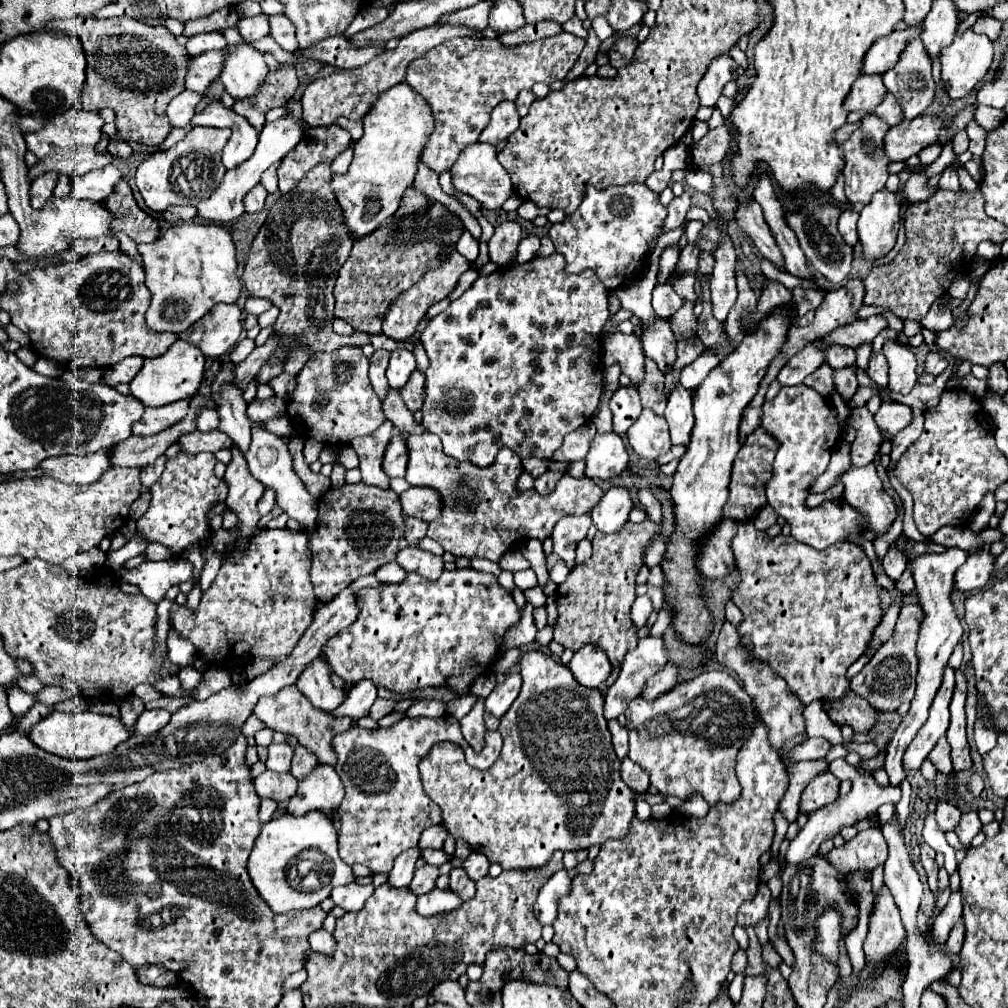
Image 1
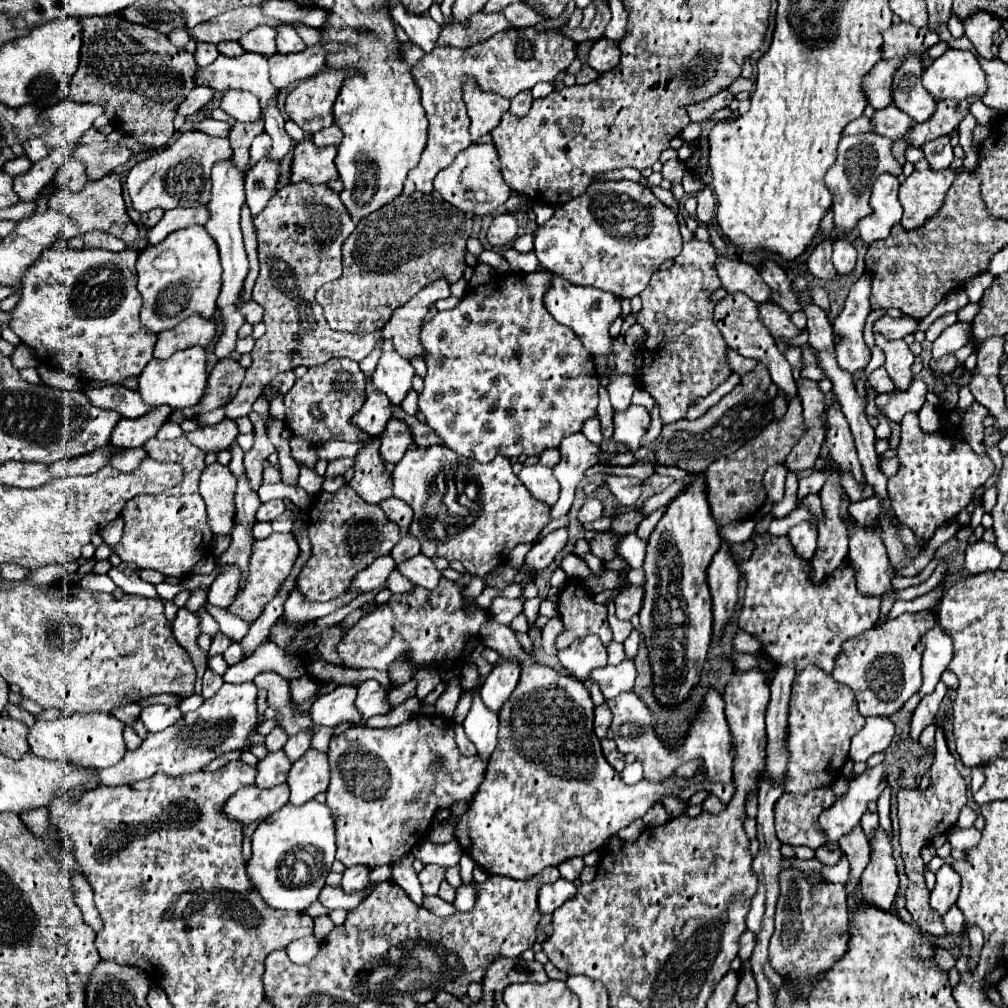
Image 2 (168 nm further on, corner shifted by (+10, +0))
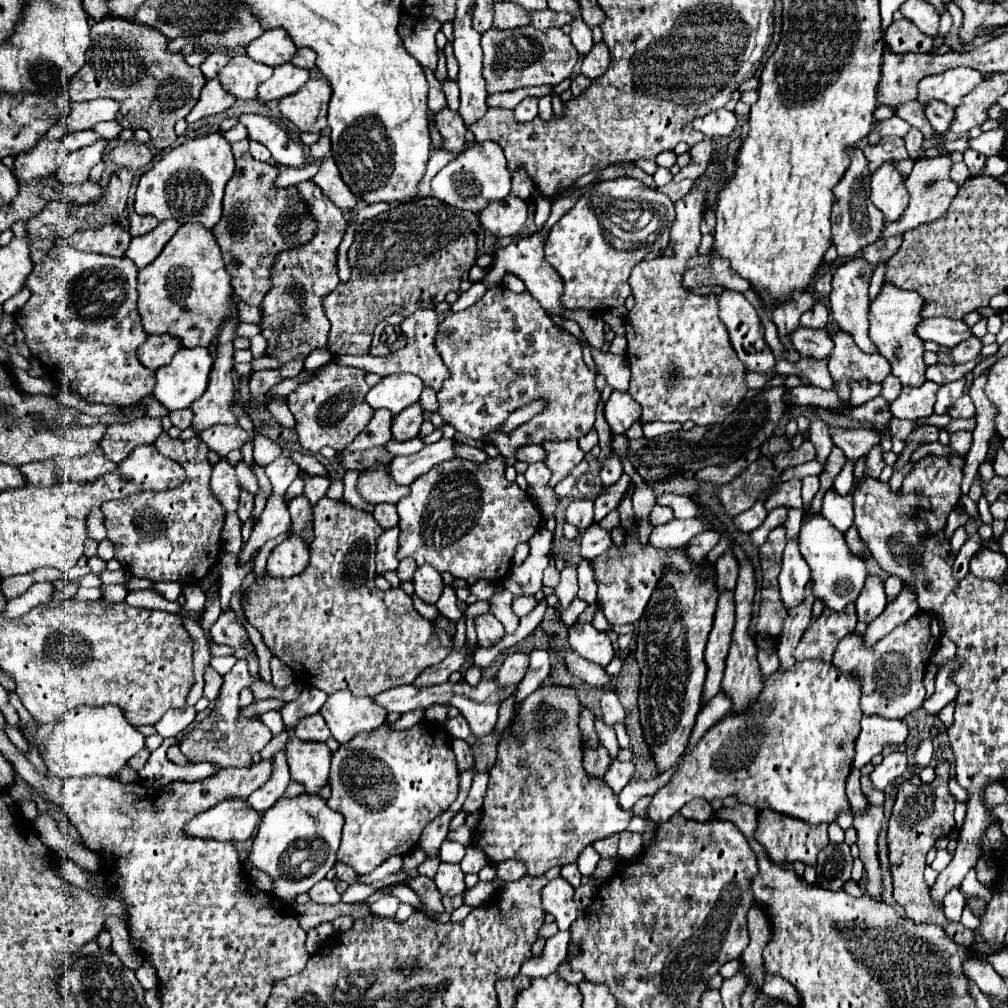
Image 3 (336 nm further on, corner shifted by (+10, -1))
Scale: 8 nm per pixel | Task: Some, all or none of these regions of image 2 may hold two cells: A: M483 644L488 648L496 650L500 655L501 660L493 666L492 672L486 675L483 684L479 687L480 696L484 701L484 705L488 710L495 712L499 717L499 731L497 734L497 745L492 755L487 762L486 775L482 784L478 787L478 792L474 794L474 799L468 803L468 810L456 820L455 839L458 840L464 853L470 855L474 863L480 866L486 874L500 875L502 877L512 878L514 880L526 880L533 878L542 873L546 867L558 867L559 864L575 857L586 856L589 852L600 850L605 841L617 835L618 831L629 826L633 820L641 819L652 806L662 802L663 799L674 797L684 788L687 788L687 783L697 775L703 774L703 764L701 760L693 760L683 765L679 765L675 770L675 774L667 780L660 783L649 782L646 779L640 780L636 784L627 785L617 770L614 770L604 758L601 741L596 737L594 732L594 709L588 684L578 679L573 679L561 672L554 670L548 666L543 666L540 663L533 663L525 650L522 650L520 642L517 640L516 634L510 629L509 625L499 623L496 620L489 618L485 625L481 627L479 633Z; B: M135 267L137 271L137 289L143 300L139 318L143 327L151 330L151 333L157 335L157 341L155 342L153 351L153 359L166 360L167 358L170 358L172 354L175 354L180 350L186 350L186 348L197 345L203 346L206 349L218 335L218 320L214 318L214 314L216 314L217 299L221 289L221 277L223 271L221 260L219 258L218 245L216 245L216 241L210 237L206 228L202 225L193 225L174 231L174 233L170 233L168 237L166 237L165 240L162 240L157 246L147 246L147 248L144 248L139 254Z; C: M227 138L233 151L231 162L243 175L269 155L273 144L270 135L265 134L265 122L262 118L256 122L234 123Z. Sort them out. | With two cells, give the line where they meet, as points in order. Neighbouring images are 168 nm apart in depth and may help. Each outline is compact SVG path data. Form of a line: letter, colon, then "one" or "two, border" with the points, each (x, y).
A: two, border (501, 658), (515, 658), (520, 663), (521, 669), (519, 680), (498, 712)
B: two, border (213, 318), (205, 318), (196, 314), (190, 315), (157, 335)
C: two, border (264, 132), (259, 133), (250, 144), (248, 159), (251, 166)

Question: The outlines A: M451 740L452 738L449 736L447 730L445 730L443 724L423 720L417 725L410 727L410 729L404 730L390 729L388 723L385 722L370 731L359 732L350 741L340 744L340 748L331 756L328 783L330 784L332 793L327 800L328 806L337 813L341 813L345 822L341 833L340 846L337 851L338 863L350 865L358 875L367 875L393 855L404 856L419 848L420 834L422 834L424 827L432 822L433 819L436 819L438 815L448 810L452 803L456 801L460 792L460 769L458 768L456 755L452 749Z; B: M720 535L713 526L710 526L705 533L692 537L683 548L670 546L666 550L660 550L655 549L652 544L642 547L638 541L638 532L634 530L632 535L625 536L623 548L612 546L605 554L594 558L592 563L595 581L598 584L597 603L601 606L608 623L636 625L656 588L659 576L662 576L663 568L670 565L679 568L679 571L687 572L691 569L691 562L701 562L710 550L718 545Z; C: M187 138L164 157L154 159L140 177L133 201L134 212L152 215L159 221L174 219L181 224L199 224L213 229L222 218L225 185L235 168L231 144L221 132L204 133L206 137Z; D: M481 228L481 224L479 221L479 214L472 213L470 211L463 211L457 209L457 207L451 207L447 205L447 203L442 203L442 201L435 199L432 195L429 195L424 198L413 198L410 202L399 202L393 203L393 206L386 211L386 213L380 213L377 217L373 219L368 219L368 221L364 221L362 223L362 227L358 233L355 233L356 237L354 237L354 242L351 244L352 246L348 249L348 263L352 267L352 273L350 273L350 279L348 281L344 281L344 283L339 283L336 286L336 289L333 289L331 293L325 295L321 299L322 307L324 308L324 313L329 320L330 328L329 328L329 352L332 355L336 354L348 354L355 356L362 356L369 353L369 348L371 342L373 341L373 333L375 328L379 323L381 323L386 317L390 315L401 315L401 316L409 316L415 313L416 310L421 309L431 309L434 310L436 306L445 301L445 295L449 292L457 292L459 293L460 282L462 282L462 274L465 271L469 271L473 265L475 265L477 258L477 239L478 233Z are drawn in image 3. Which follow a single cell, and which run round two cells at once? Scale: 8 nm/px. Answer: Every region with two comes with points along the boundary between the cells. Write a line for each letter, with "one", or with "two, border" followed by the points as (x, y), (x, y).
A: one
B: one
C: one
D: one

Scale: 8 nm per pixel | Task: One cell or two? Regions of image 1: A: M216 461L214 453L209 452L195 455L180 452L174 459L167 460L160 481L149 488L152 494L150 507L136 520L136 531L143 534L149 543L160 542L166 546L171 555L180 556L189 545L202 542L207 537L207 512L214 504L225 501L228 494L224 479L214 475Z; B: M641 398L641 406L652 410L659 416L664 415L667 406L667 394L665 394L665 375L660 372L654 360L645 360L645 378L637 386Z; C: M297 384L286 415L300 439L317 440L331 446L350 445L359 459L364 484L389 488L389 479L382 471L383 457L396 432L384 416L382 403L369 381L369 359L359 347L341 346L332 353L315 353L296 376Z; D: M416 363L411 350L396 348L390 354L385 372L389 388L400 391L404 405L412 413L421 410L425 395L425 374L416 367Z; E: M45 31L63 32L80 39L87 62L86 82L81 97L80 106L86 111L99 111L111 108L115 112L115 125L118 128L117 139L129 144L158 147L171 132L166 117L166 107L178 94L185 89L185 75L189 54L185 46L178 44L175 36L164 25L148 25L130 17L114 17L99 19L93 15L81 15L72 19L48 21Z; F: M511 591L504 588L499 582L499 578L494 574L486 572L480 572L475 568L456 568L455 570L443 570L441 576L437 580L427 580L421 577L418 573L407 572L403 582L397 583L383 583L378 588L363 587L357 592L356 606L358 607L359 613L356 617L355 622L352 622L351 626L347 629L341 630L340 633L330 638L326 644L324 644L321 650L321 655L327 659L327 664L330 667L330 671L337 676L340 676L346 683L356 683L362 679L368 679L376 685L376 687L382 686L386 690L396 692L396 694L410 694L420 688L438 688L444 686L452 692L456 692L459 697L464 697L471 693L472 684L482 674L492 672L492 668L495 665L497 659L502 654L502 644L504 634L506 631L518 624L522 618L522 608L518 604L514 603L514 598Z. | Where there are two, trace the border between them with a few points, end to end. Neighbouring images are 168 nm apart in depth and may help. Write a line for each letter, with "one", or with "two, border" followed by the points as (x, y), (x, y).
A: one
B: one
C: two, border (387, 419), (371, 433), (355, 437), (350, 444)
D: two, border (416, 368), (411, 372), (400, 391)
E: one
F: one

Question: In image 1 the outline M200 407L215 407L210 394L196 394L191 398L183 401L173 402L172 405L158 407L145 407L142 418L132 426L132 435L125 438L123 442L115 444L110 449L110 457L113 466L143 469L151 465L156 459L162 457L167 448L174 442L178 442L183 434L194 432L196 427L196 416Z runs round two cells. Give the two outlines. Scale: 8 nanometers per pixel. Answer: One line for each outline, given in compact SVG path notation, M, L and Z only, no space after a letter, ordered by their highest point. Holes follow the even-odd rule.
M197 393L191 397L187 417L155 436L141 437L133 435L125 438L119 444L115 444L110 449L113 466L141 470L154 463L156 459L164 455L167 448L172 446L174 442L178 442L183 434L194 432L197 429L195 420L200 407L215 407L210 394L201 395Z
M191 398L173 402L172 405L145 407L142 418L132 426L132 435L155 436L187 417Z

